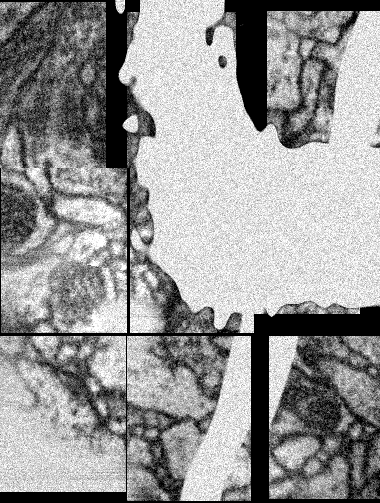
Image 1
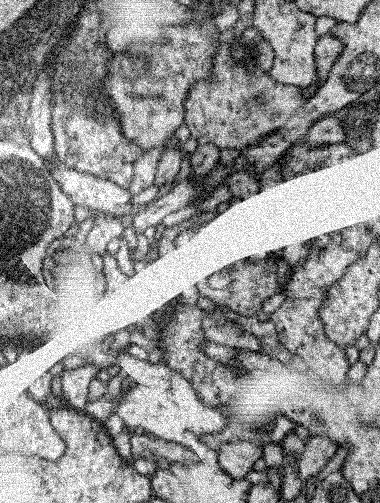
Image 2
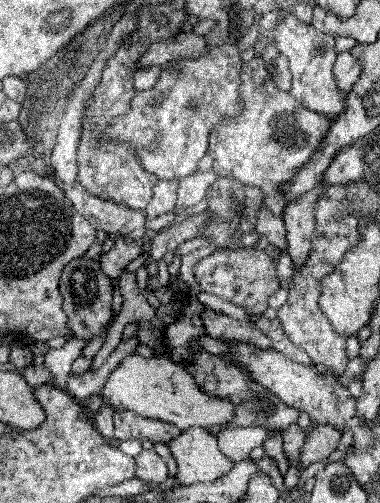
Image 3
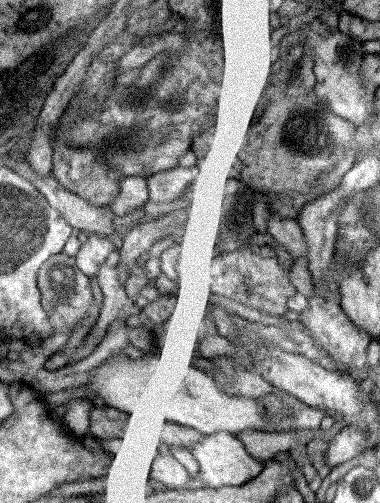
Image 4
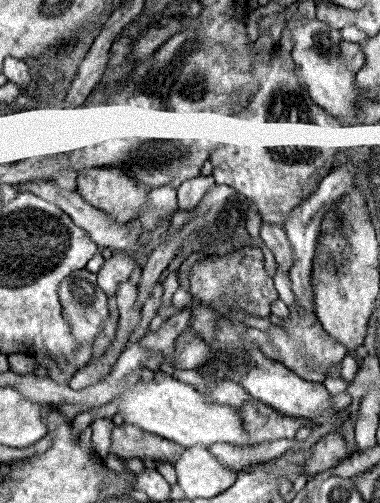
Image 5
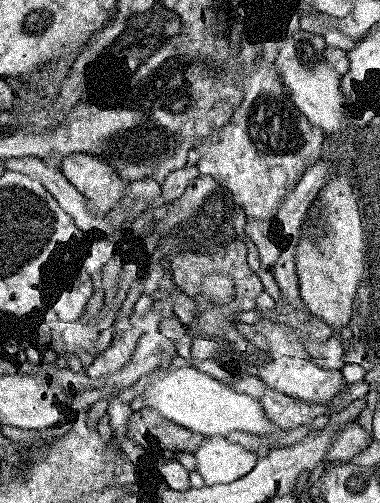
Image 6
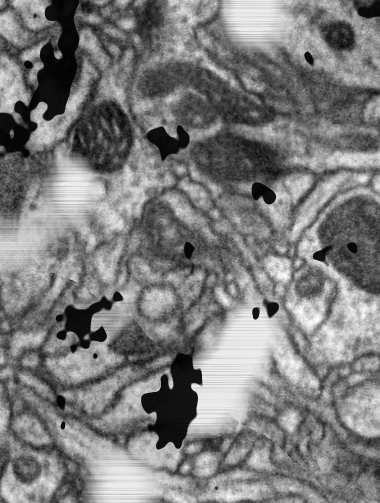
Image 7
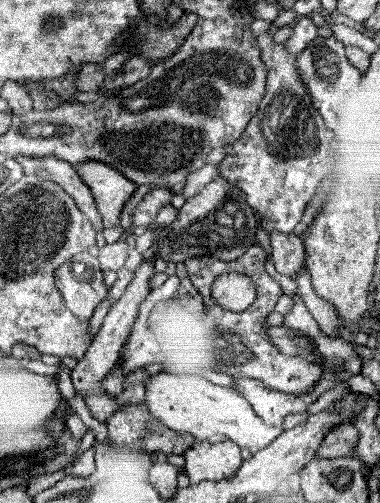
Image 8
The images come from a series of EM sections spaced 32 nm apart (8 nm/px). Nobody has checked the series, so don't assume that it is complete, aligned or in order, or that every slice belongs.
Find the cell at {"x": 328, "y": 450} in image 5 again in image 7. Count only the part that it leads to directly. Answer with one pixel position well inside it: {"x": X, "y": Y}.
{"x": 26, "y": 427}

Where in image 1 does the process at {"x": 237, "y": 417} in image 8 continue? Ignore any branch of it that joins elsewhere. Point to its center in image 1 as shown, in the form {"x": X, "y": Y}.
{"x": 131, "y": 375}

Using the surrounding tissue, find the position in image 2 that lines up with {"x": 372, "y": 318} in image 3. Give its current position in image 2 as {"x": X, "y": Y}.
{"x": 370, "y": 327}

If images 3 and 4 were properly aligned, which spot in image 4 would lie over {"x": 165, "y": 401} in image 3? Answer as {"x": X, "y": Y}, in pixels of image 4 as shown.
{"x": 180, "y": 403}

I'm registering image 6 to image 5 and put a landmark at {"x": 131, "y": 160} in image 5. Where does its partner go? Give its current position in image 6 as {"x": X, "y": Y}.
{"x": 116, "y": 148}

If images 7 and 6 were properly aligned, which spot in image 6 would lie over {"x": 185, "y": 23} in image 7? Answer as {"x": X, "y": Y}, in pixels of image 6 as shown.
{"x": 191, "y": 9}

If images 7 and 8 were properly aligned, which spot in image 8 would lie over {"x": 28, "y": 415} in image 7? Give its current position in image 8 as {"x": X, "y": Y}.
{"x": 338, "y": 427}

